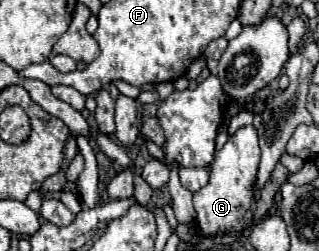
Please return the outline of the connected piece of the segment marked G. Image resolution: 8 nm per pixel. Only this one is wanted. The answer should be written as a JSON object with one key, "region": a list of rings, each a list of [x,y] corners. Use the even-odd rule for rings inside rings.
{"region":[[[255,126],[239,128],[233,136],[229,136],[225,146],[215,154],[213,164],[209,166],[211,176],[207,186],[203,186],[193,194],[193,204],[195,204],[201,232],[215,234],[225,230],[243,230],[243,214],[255,202],[253,182],[259,166],[259,154],[261,152],[259,152]]]}

